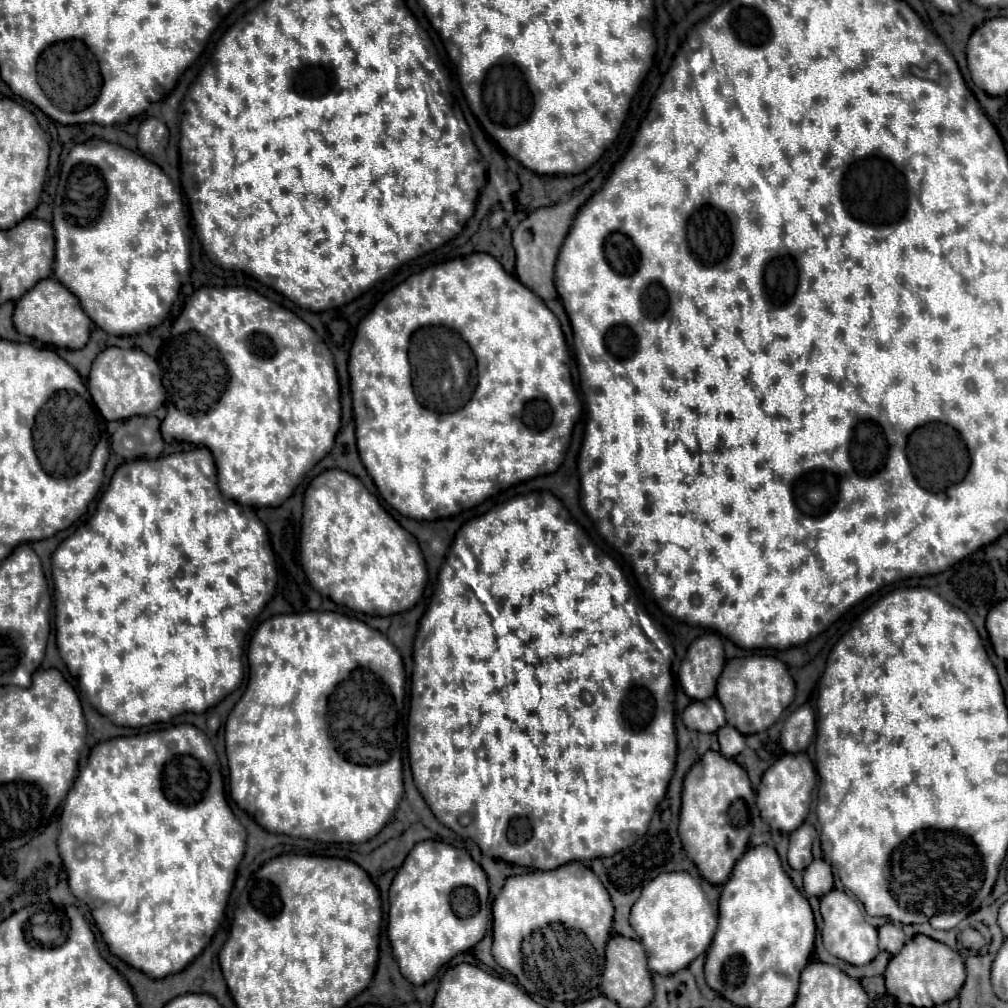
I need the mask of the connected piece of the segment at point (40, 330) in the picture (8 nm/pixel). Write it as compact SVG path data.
M42 279L26 295L22 295L22 299L16 301L14 327L18 329L18 333L38 339L40 343L46 343L46 345L82 349L88 341L92 321L82 311L80 303L72 291L62 287L62 283L58 283L56 279Z

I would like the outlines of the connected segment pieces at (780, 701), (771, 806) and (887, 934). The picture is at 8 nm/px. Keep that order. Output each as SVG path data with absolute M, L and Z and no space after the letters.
M752 655L742 659L730 659L718 679L716 697L726 711L726 721L742 731L744 735L760 733L774 725L782 711L794 699L794 681L786 669L786 665L776 657Z
M786 753L778 759L766 773L762 775L762 783L756 793L756 805L760 809L760 817L772 829L792 833L802 825L810 809L812 789L816 785L816 771L806 753Z
M884 923L878 931L880 931L880 949L896 955L906 941L904 931L894 923Z

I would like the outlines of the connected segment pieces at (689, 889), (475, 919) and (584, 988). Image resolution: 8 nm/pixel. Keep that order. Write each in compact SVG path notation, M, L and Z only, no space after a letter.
M670 871L654 877L630 911L630 925L638 933L648 955L648 967L660 975L672 975L686 969L700 953L708 949L716 931L716 913L710 907L700 881L688 871Z
M420 841L412 847L390 885L388 941L402 975L422 985L458 953L472 949L486 933L490 905L482 867L466 849L442 841Z
M568 863L554 871L534 871L508 877L498 897L492 903L494 915L494 945L492 955L496 963L510 971L526 993L542 1003L574 1003L578 997L600 985L604 969L604 947L612 935L614 905L608 891L602 887L594 871L582 863Z

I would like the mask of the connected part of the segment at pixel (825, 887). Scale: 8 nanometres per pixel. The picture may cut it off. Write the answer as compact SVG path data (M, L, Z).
M814 859L804 871L804 891L808 895L822 897L834 887L832 869L824 859Z

